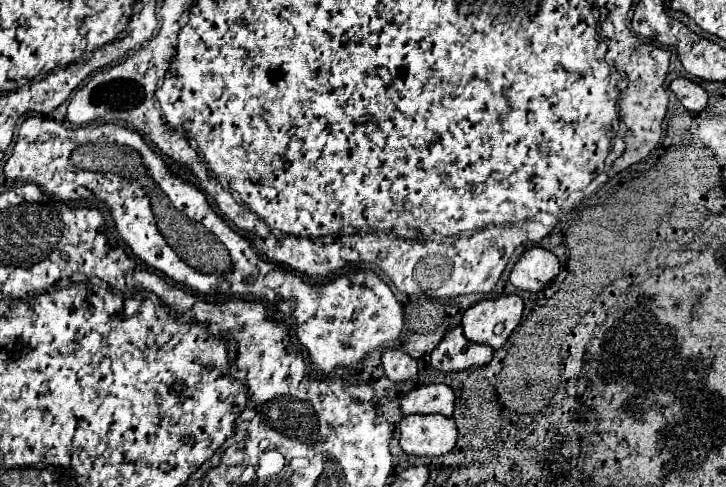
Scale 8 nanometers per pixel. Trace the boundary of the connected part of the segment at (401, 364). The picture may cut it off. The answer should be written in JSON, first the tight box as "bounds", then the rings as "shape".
{"bounds":[382,349,418,381],"shape":[[[386,349],[382,353],[382,367],[388,379],[392,381],[408,381],[408,379],[416,379],[418,375],[416,361],[400,349]]]}

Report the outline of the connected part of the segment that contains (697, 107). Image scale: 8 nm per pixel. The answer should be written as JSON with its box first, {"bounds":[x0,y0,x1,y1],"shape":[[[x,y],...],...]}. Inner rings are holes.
{"bounds":[670,79,708,113],"shape":[[[674,79],[670,83],[670,91],[692,113],[700,113],[706,107],[708,93],[700,85],[696,85],[694,81],[690,81],[690,79]]]}

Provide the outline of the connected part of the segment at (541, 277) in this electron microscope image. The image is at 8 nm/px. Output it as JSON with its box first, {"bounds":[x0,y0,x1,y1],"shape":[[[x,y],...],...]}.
{"bounds":[510,247,560,291],"shape":[[[532,247],[522,253],[518,263],[510,273],[510,283],[524,291],[542,291],[556,275],[560,263],[556,255],[542,247]]]}

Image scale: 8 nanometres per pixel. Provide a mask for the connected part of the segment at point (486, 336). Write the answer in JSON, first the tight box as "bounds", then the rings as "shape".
{"bounds":[462,295,524,349],"shape":[[[518,295],[478,301],[462,317],[464,335],[474,343],[500,349],[514,331],[514,327],[520,323],[522,309],[524,303]]]}

